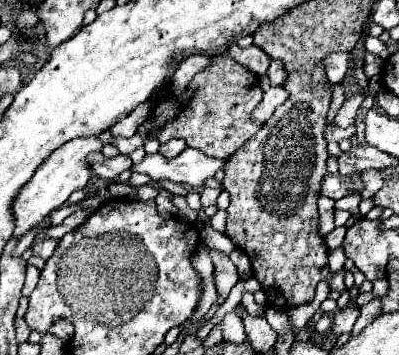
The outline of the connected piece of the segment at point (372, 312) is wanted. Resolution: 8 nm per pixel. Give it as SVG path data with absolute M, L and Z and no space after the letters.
M374 298L360 307L360 315L352 329L352 336L359 334L367 325L369 325L378 315L381 314L382 304L380 298Z

